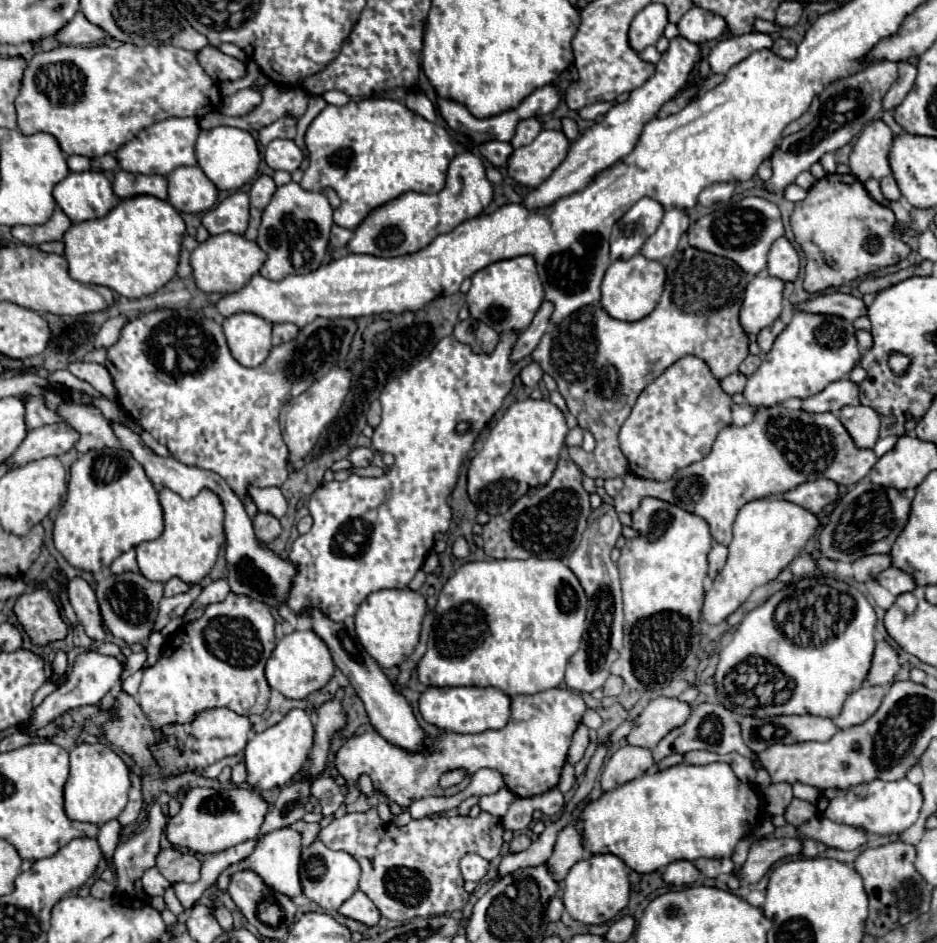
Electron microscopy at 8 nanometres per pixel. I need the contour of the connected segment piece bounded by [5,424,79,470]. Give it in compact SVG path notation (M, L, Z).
M51 424L27 432L21 446L5 460L7 468L19 468L31 460L45 456L61 456L69 452L77 440L77 432L69 424Z

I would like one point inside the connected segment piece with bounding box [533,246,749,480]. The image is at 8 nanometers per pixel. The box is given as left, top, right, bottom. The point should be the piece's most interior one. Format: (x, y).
(600, 364)

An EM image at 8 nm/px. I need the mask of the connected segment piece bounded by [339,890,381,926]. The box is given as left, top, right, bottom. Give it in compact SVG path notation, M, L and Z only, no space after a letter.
M357 890L349 900L343 902L343 906L339 908L339 914L347 916L347 918L353 918L353 920L357 920L365 926L375 926L381 918L377 906L361 890Z

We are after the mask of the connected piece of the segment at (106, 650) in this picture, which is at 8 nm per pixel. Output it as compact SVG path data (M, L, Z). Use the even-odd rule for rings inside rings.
M105 642L103 646L99 646L99 648L97 648L97 652L107 654L107 656L115 656L115 658L123 664L123 668L127 668L127 658L123 656L123 652L121 652L121 648L119 648L119 646L115 646L115 644L111 644L111 642Z

